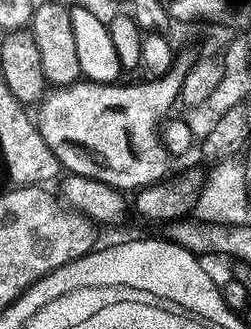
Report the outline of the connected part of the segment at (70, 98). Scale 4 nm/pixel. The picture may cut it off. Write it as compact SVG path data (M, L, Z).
M177 52L167 73L137 85L103 85L79 79L72 85L53 88L40 101L40 114L35 114L34 120L42 139L46 139L46 147L54 151L61 170L77 177L98 179L121 191L139 191L145 185L157 185L165 180L169 176L170 156L163 145L161 126L166 115L172 113L172 104L177 104L183 80L190 74L194 64L190 54Z

